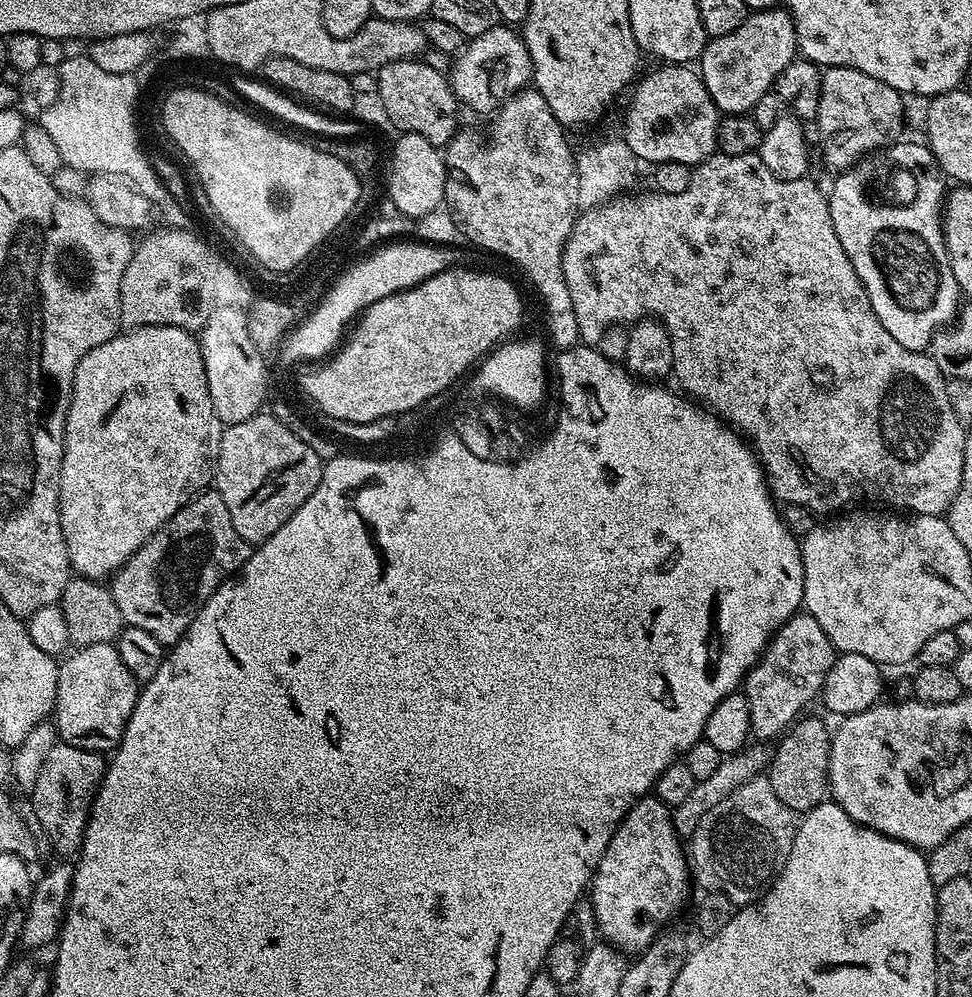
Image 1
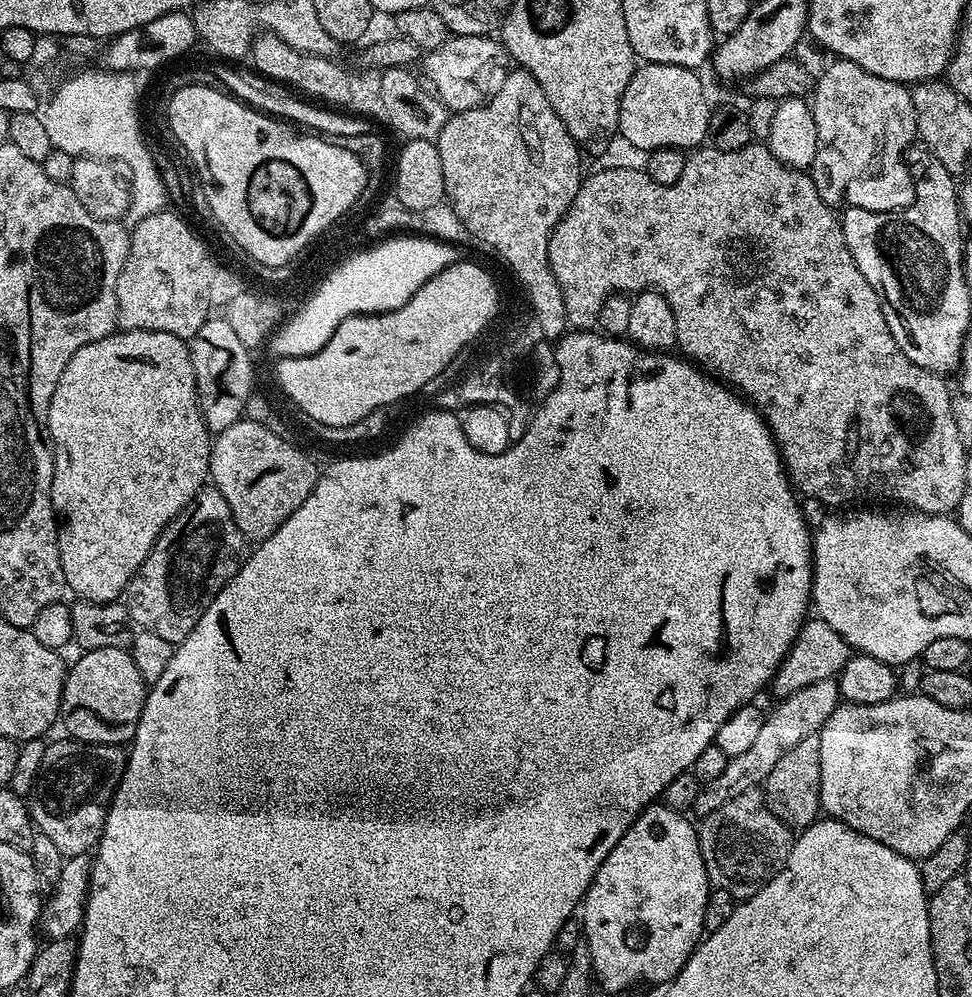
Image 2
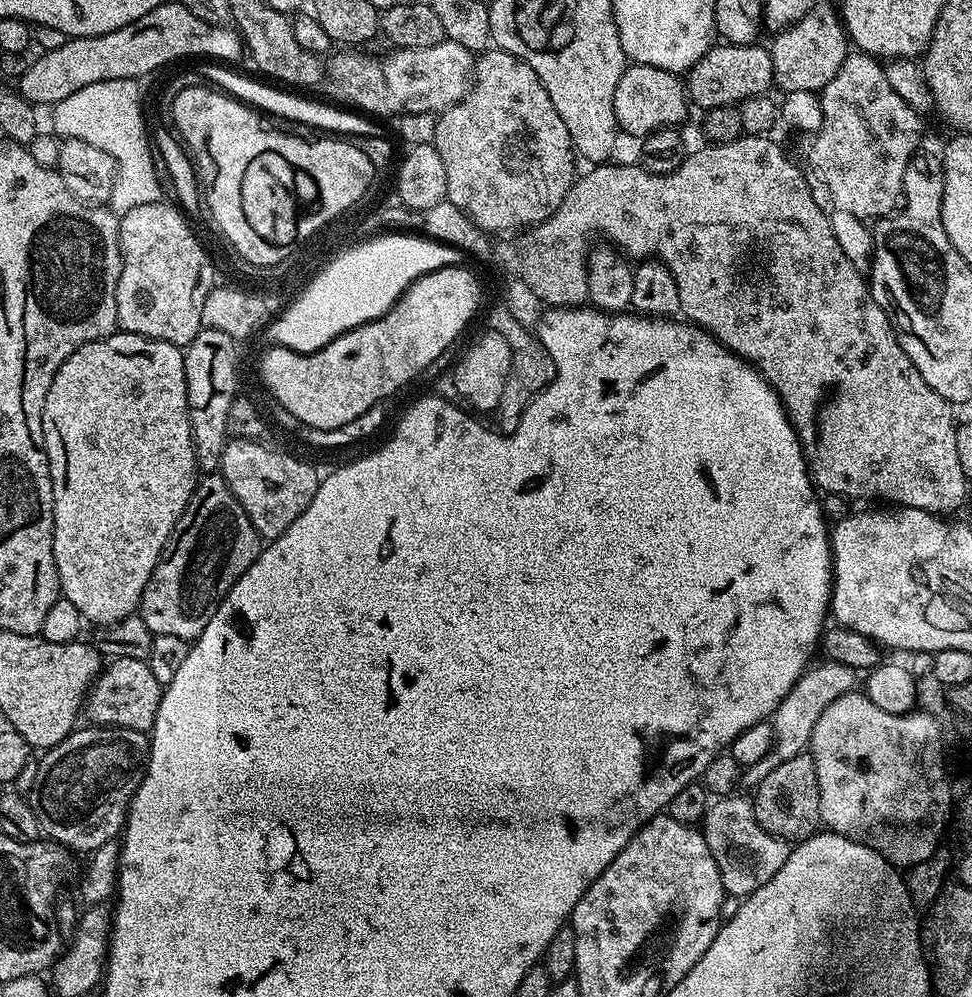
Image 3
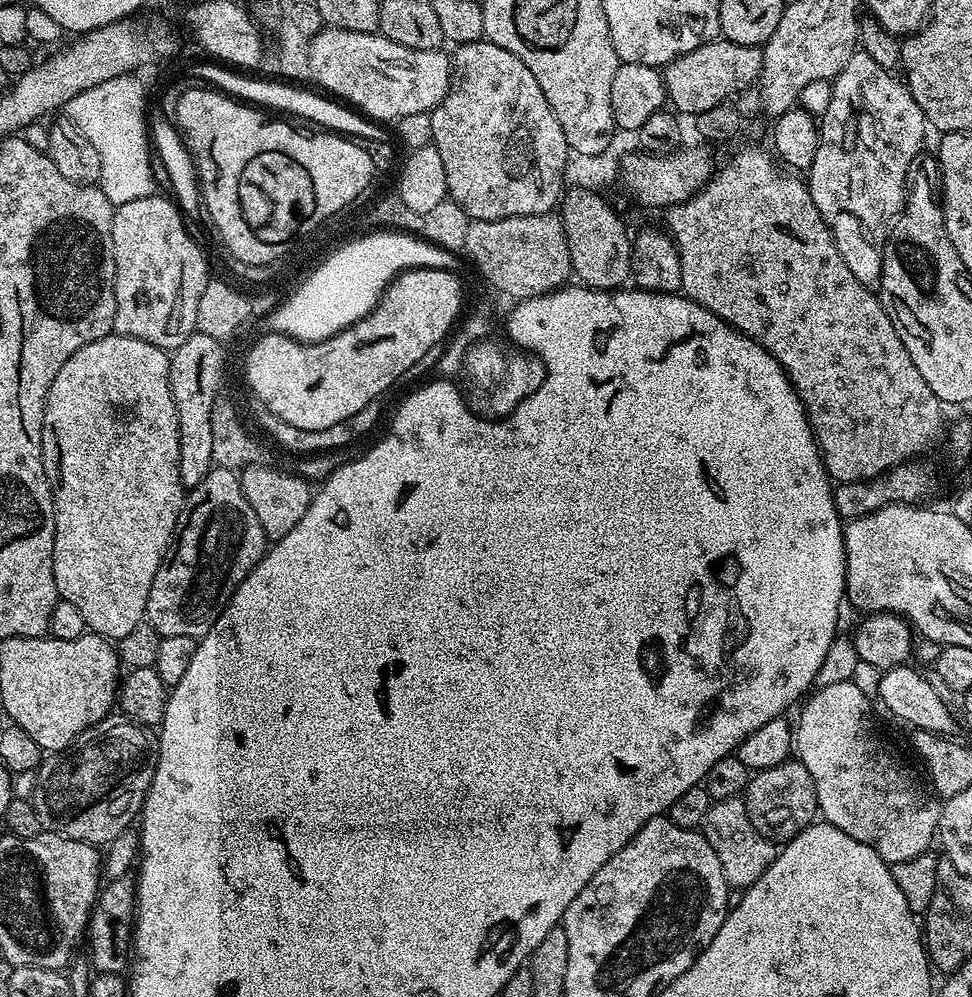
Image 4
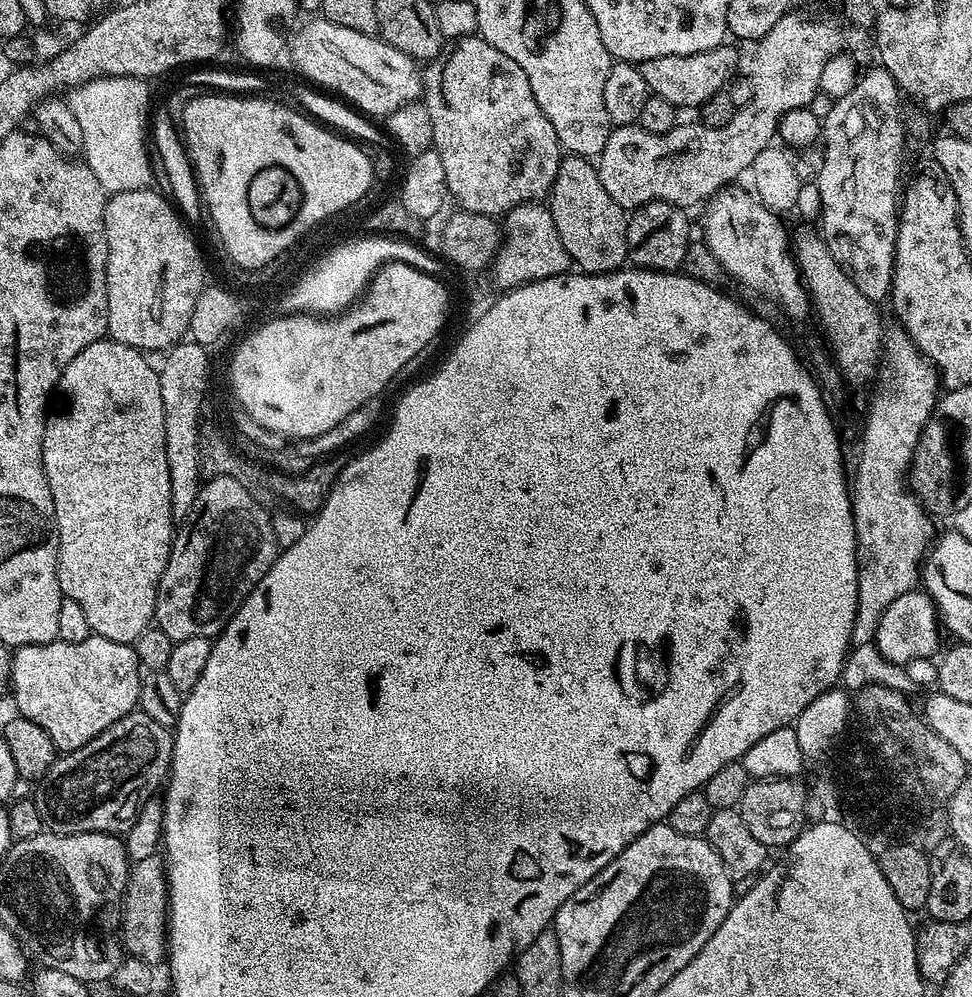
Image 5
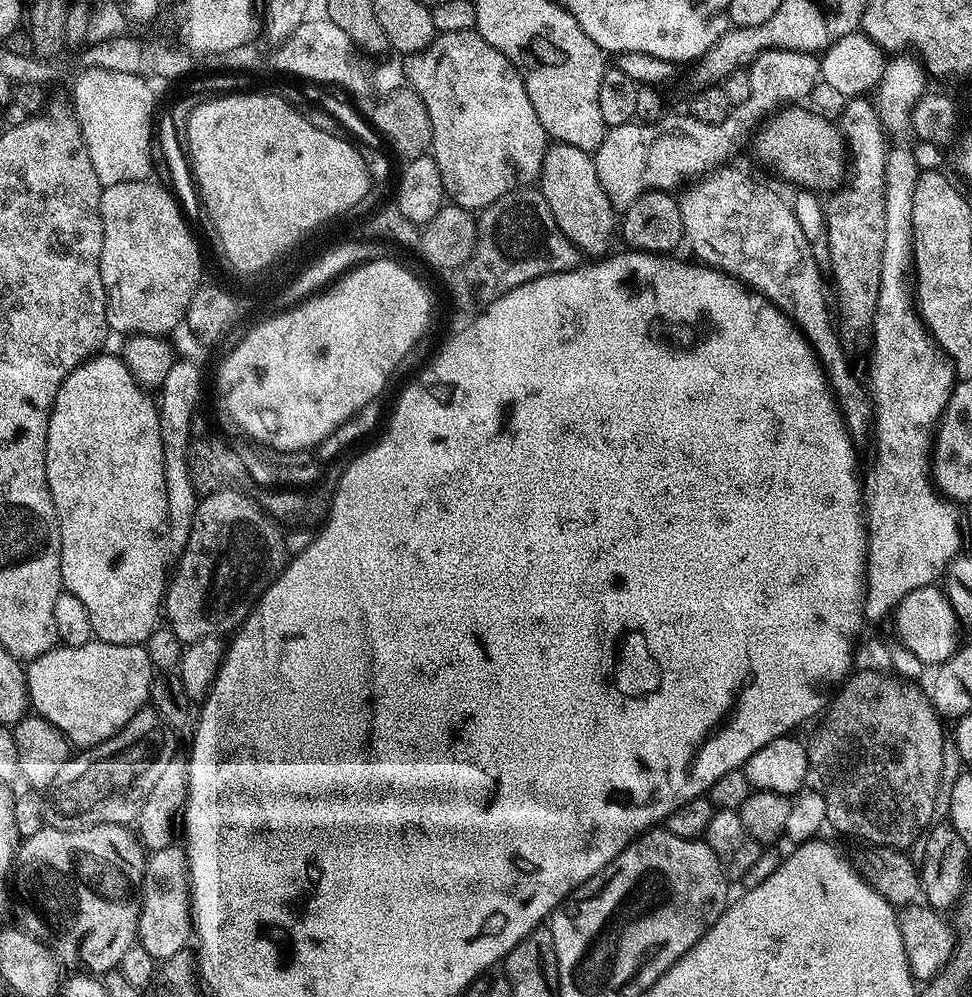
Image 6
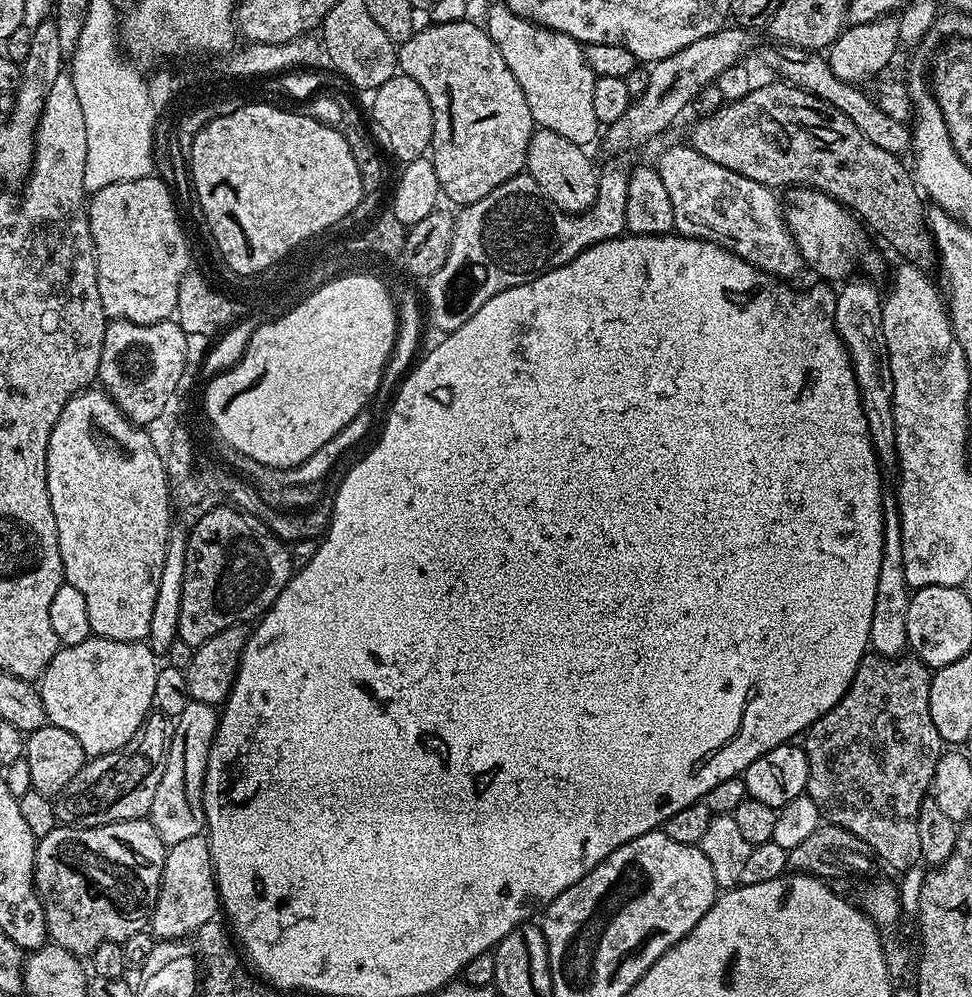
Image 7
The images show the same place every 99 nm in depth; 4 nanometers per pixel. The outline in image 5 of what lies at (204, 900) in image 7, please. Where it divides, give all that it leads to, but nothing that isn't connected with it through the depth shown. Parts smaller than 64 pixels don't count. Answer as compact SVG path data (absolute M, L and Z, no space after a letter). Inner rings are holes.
M159 855L135 861L128 869L124 899L118 912L118 928L121 933L124 931L122 947L129 957L142 959L151 966L165 959L168 913L168 873L165 861Z

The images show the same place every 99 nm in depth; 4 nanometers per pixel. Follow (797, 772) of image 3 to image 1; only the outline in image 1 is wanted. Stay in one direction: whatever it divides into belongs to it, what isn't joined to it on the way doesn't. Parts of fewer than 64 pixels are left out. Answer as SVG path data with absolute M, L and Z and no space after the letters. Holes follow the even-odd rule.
M803 720L779 737L775 745L776 752L774 748L766 769L770 786L774 786L780 801L793 814L807 814L811 808L817 808L819 804L825 803L830 792L828 786L828 748L832 744L830 728L820 720Z

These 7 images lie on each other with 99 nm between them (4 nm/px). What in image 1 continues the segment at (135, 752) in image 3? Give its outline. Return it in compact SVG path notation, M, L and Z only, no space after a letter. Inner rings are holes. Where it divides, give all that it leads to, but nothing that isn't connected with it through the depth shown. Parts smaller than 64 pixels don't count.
M57 742L38 776L37 784L30 791L32 808L36 811L35 823L40 823L39 831L48 835L48 840L60 852L79 853L84 842L84 830L88 827L88 818L93 800L104 781L106 760L99 751L79 749L78 746Z

